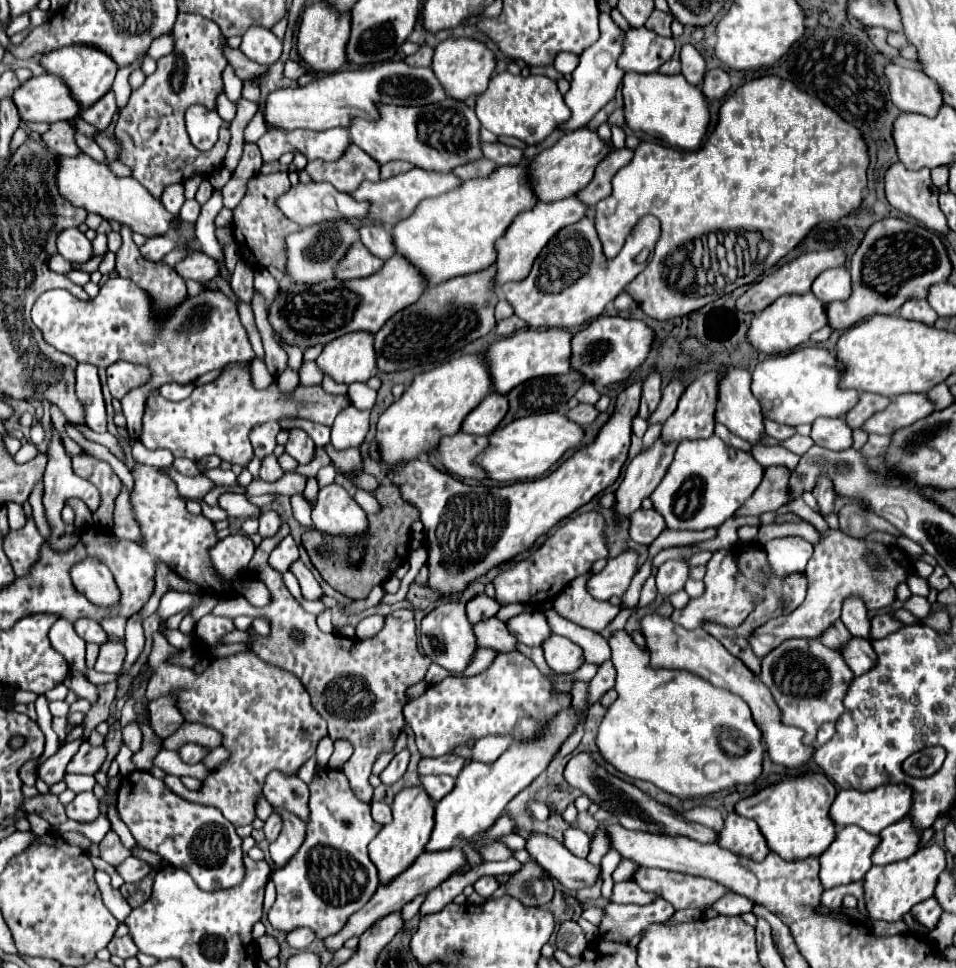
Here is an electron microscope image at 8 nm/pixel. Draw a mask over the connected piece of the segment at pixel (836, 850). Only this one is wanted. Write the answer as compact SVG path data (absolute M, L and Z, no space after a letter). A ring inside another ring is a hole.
M859 826L841 828L833 844L819 856L823 888L835 888L863 880L871 868L871 852L879 844L879 836L859 830Z

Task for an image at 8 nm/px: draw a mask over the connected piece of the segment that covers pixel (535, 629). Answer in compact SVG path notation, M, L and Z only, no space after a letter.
M523 612L507 622L509 632L527 646L541 646L549 636L551 628L547 626L547 618L539 612Z

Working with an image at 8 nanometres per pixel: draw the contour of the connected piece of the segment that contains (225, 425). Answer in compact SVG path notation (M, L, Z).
M229 364L217 380L197 386L191 396L181 402L169 402L163 396L149 396L145 404L139 442L151 450L167 448L175 458L183 456L199 462L201 458L215 454L229 464L239 464L241 468L245 468L253 458L249 432L257 424L265 424L281 416L299 416L331 426L335 416L349 404L351 400L347 396L335 398L331 394L325 394L321 386L297 386L291 398L281 398L275 386L255 390L251 386L247 368L241 368L241 364Z

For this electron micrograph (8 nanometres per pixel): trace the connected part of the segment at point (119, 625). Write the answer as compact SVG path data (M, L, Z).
M107 618L101 622L101 626L103 630L109 631L109 634L124 635L126 622L125 618Z

